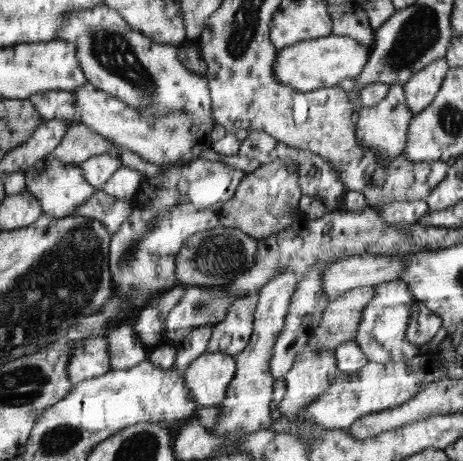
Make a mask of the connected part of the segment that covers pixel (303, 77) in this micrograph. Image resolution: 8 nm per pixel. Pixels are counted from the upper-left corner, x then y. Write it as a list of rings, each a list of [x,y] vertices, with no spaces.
[[[329,35],[326,37],[298,41],[290,46],[278,50],[276,60],[277,80],[288,84],[290,88],[297,89],[303,94],[317,91],[319,88],[338,86],[346,79],[355,79],[364,70],[370,59],[372,47],[366,48],[360,41],[352,37]]]

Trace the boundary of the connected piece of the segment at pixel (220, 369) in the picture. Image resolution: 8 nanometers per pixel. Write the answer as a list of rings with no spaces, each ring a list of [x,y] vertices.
[[[207,350],[186,369],[185,384],[190,384],[194,401],[198,400],[202,406],[214,406],[226,399],[236,371],[236,357]]]

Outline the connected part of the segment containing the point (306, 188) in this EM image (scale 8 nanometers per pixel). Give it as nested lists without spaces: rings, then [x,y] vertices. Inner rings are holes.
[[[302,150],[294,162],[298,164],[298,172],[302,172],[301,192],[308,196],[320,196],[330,211],[341,210],[347,190],[339,177],[340,171],[332,169],[325,158],[309,150]]]

